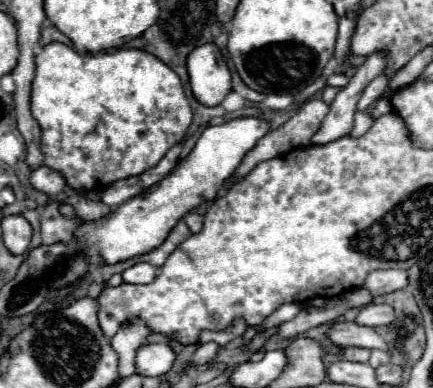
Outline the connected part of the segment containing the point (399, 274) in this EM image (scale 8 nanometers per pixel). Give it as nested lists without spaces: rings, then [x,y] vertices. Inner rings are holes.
[[[382,269],[372,271],[364,283],[364,287],[374,295],[386,295],[398,289],[404,289],[408,285],[408,273],[402,269]]]

